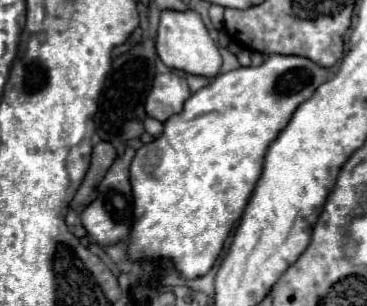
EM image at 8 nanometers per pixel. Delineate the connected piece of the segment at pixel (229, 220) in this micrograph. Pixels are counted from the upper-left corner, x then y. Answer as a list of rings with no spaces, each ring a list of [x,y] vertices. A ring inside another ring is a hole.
[[[268,56],[260,66],[238,68],[216,76],[208,86],[192,94],[182,112],[164,122],[162,134],[138,148],[130,166],[130,184],[134,198],[134,224],[128,238],[128,258],[132,262],[168,258],[176,272],[186,278],[198,278],[210,272],[224,248],[232,226],[240,220],[248,198],[262,174],[262,158],[270,142],[284,130],[286,122],[314,90],[328,80],[328,70],[302,56]]]

